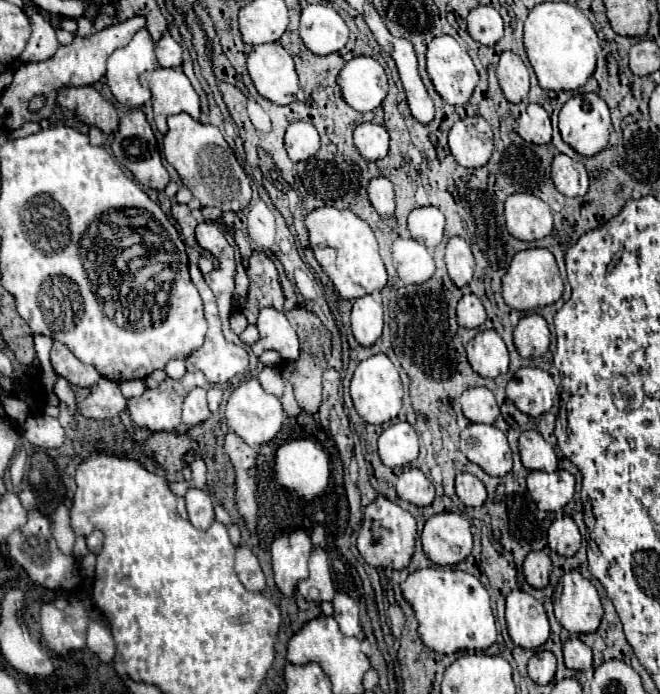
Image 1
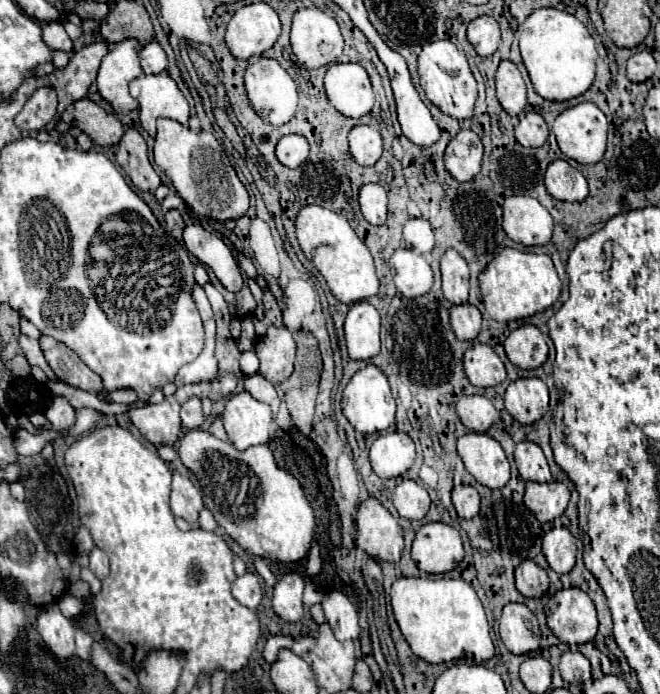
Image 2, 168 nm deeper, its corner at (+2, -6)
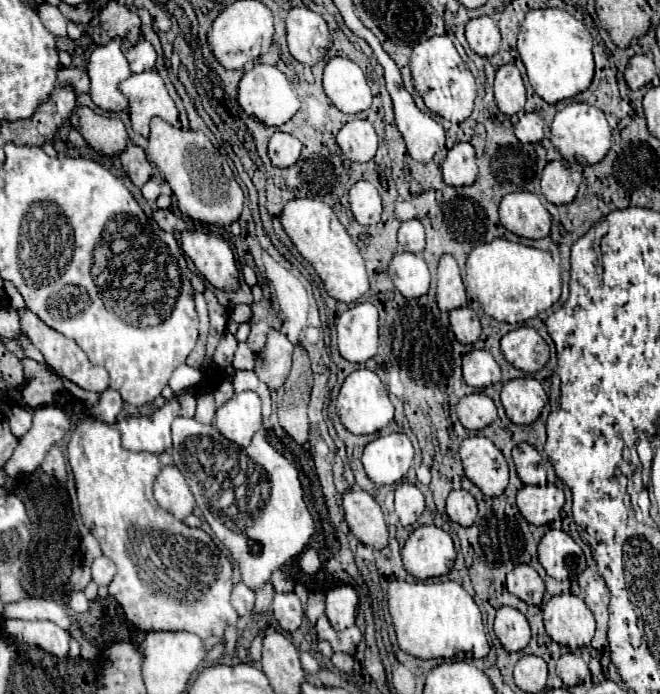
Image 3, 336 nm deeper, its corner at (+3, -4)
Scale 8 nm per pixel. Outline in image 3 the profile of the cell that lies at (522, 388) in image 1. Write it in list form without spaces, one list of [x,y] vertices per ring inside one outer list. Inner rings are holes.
[[[516,378],[502,388],[502,404],[514,424],[532,424],[546,402],[548,396],[542,384],[534,378]]]

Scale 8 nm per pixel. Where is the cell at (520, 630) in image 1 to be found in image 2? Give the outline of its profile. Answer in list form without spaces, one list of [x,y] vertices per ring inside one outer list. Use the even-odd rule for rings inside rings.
[[[507,604],[499,620],[499,636],[513,654],[529,654],[539,648],[541,632],[535,614],[525,604]]]

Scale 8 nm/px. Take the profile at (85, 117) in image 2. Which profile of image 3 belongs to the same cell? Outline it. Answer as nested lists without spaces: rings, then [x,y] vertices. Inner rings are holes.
[[[76,106],[76,128],[86,138],[86,142],[108,156],[120,154],[128,144],[128,134],[120,118],[100,116],[86,106]]]

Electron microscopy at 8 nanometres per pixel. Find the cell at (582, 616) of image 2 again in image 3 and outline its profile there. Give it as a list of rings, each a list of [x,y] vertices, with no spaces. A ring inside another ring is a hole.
[[[558,594],[544,606],[544,626],[548,636],[568,648],[588,646],[594,636],[594,616],[574,594]]]

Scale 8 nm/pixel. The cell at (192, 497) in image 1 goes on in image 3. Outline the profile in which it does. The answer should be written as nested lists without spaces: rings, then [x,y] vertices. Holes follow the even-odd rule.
[[[176,466],[162,468],[154,482],[154,498],[166,512],[170,512],[178,520],[190,516],[196,506],[192,490],[184,474]]]

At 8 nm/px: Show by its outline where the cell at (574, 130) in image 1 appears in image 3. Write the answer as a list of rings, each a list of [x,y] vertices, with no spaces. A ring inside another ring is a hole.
[[[582,102],[568,104],[564,110],[560,110],[554,116],[554,122],[550,126],[550,134],[552,134],[552,138],[550,138],[552,144],[560,150],[560,154],[566,160],[574,158],[574,160],[582,160],[584,164],[600,162],[612,144],[612,132],[606,122],[604,112],[590,106],[590,104],[582,104]]]

